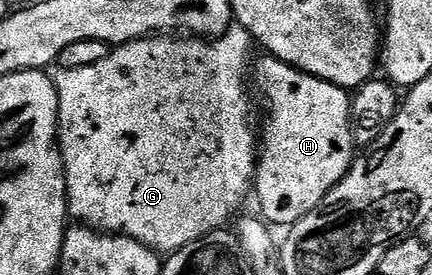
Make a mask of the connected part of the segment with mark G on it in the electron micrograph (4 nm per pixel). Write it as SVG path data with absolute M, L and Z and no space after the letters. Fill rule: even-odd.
M232 26L223 33L222 36L216 36L211 39L207 38L180 38L175 34L156 34L148 36L141 40L134 40L128 44L121 44L110 49L110 52L101 61L97 61L89 66L81 66L80 69L69 69L67 71L56 71L53 79L55 82L55 89L59 95L59 153L63 156L63 169L67 175L67 211L72 221L78 222L80 225L88 228L96 229L100 232L110 232L120 236L128 236L137 242L141 242L146 248L154 248L156 253L170 254L189 246L189 242L197 242L203 236L207 236L210 232L222 229L223 224L231 216L231 211L242 202L253 188L253 181L255 179L255 161L257 159L257 128L251 125L251 100L247 97L247 88L243 85L243 75L248 75L249 61L252 59L251 48L253 49L253 41L250 34L243 28Z

